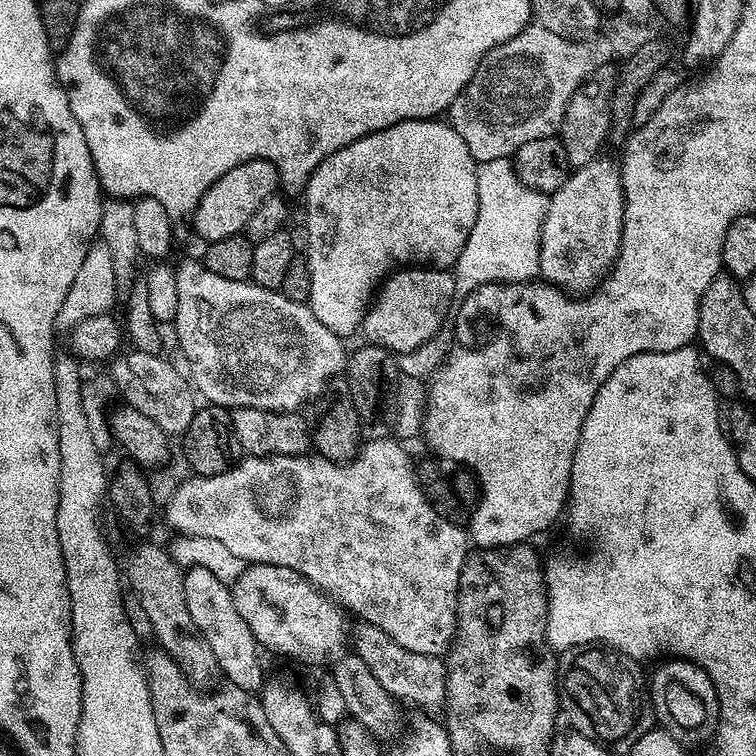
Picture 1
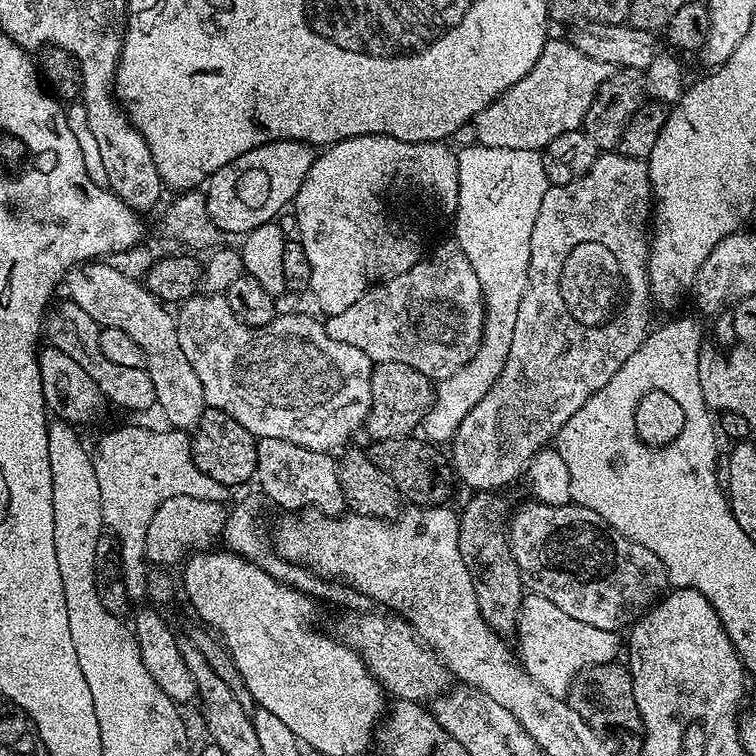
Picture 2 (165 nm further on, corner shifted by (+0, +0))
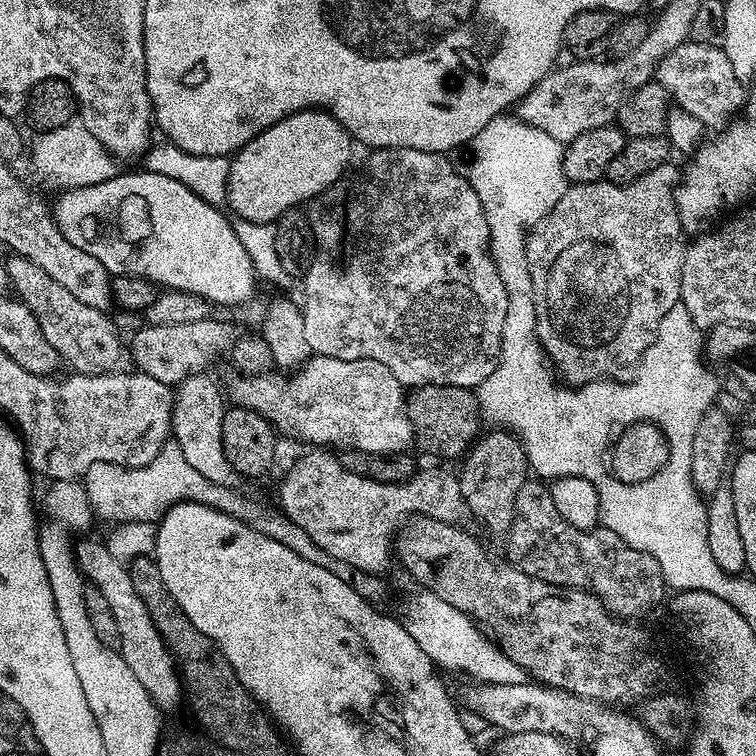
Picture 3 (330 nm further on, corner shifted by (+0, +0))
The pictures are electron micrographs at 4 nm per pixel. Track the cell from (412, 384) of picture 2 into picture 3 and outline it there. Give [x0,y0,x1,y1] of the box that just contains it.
[406,384,482,457]

